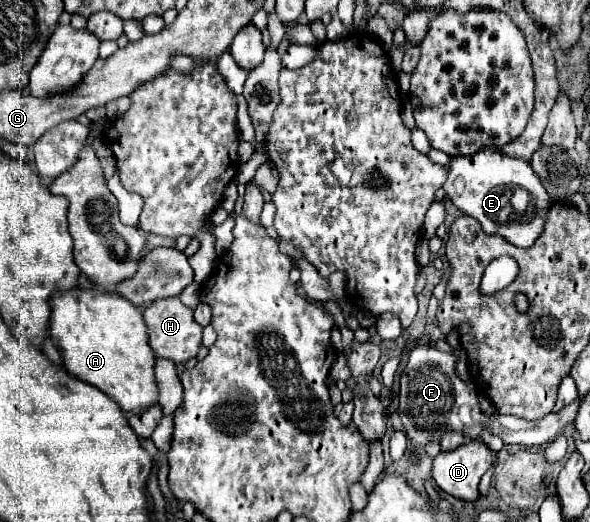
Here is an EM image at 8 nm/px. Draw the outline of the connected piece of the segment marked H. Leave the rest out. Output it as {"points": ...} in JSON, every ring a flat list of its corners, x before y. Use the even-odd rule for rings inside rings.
{"points":[[164,298,148,304,144,308,144,322,148,326,150,346,160,358,168,358,174,364,184,364,188,358,194,358,198,354,198,348,202,344,202,328,194,322,192,310,186,308,180,298]]}

